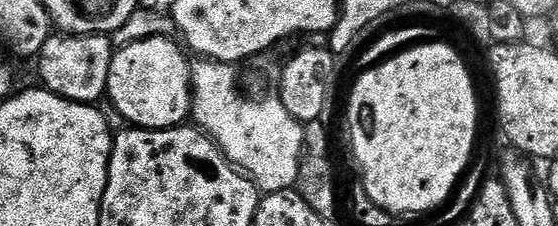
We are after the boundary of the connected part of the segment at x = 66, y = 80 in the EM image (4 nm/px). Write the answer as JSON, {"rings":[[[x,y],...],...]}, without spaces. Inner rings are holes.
{"rings":[[[52,34],[37,55],[39,76],[42,87],[48,88],[66,100],[95,104],[102,101],[107,94],[109,82],[109,66],[113,62],[116,49],[110,35],[96,34],[94,36],[68,36]]]}

